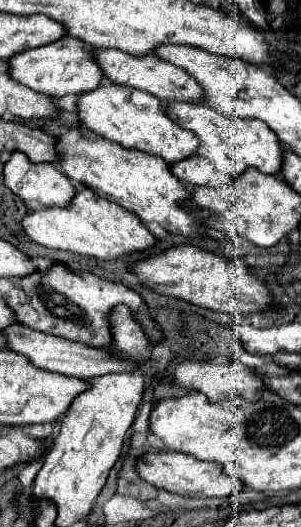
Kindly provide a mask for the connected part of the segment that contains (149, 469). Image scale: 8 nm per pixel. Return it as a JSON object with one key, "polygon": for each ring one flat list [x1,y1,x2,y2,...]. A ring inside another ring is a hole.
{"polygon":[[150,451,142,453,136,461,136,473,158,489,166,489,184,497,230,497,242,491,242,481,236,477,228,477,214,463,198,461,192,455,172,453,172,451]]}

